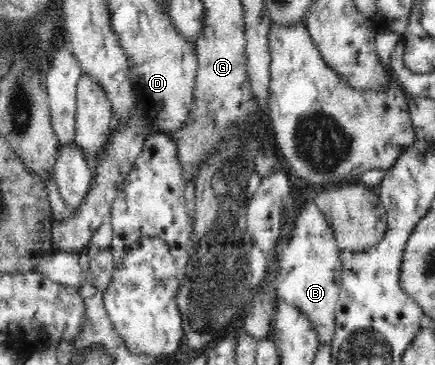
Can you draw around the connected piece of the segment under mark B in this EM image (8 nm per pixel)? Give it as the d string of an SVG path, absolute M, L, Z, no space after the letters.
M306 201L296 217L288 244L282 249L274 283L278 297L300 308L310 319L318 341L330 347L335 334L335 307L341 288L343 257L324 214L313 201Z

